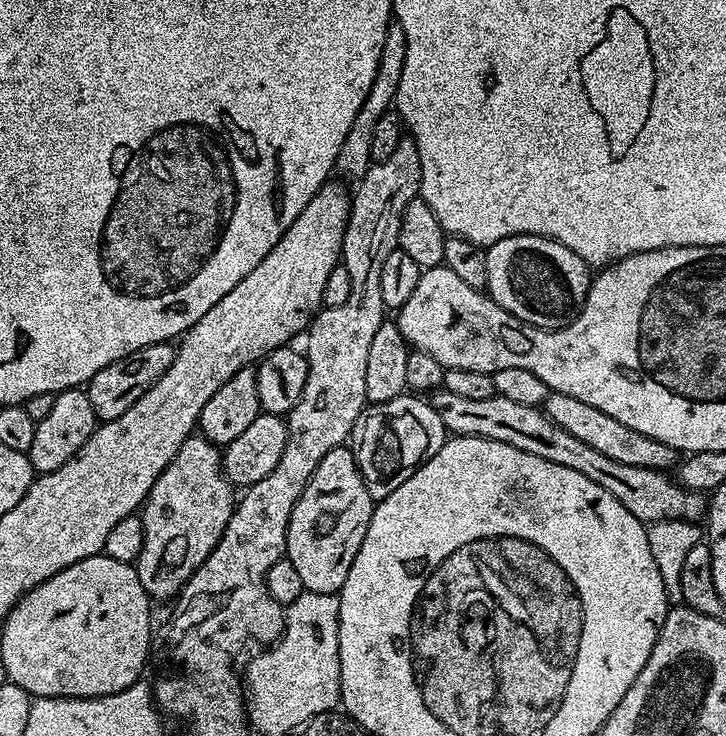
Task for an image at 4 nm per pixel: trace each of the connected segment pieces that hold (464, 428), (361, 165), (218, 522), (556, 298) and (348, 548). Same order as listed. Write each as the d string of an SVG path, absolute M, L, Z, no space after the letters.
M443 390L433 391L430 403L452 436L481 436L506 442L510 446L518 446L518 450L526 450L526 454L538 454L538 458L558 462L558 466L570 466L570 470L586 474L590 482L598 482L602 490L610 490L610 494L614 494L614 498L618 498L618 502L622 502L622 506L626 506L626 510L630 510L634 518L644 521L645 525L659 520L700 522L705 519L705 493L683 488L680 481L667 471L626 466L622 462L614 462L614 458L606 458L606 454L594 450L594 446L586 446L586 442L574 438L574 434L566 434L566 430L562 430L562 426L553 422L540 408L521 406L519 402L510 402L510 398L498 395L477 400L461 398L459 394L450 394Z
M394 22L386 30L386 42L382 42L382 58L378 58L378 74L374 74L374 86L370 86L370 94L366 94L366 102L362 102L362 110L358 110L358 118L354 118L354 126L350 126L350 134L346 134L346 142L342 142L342 150L338 150L334 169L337 177L345 176L340 178L358 182L364 177L368 167L374 163L370 142L374 139L378 118L382 118L382 114L386 114L395 105L398 82L402 78L402 65L405 62L406 34L402 26Z
M193 434L182 442L182 450L174 454L170 466L162 470L162 474L154 482L148 499L142 505L144 537L142 550L134 561L134 567L142 586L148 591L153 601L168 600L180 595L180 589L189 578L196 573L196 568L206 562L208 555L218 546L222 534L232 517L234 507L234 486L224 475L222 452L215 444L211 444L205 436Z
M511 236L487 245L487 295L502 310L539 328L563 328L586 302L593 269L574 250L548 236Z
M351 447L330 450L330 454L318 462L318 470L314 470L306 490L302 490L302 498L298 498L286 530L286 558L294 562L304 591L339 593L346 574L350 574L350 566L354 566L358 546L362 546L362 538L366 538L373 507Z

